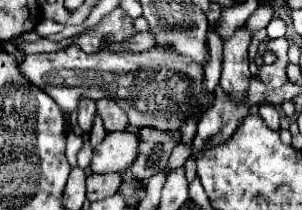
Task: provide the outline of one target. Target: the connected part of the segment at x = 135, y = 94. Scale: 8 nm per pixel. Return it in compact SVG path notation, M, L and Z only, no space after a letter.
M71 46L61 52L33 54L17 62L27 82L47 92L61 110L75 112L79 98L111 98L121 110L131 114L133 128L155 128L161 132L179 132L183 120L191 114L197 122L215 98L205 92L205 66L179 56L171 46L157 46L145 52L95 52L85 54Z

